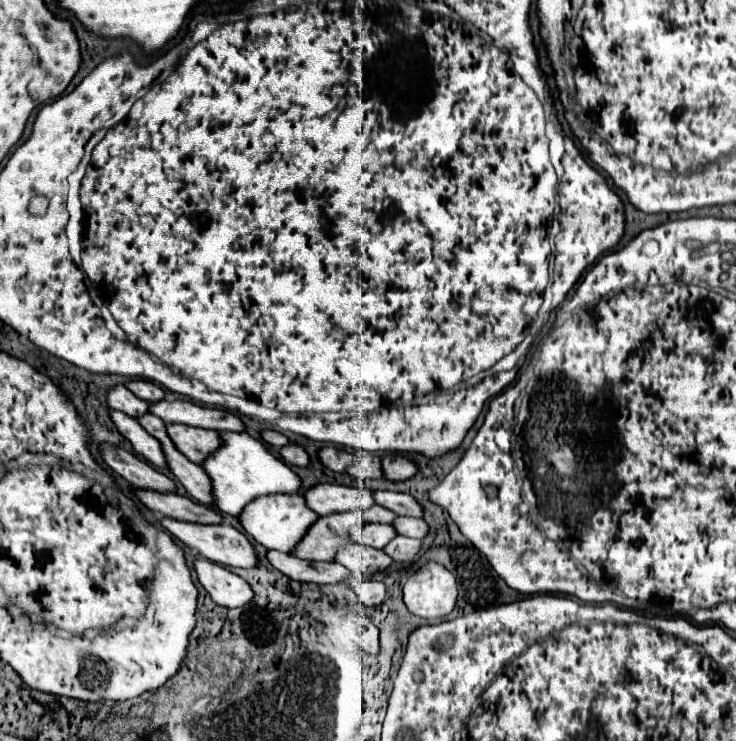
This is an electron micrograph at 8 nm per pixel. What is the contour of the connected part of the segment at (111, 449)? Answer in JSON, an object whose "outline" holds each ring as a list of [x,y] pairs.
{"outline":[[[103,445],[101,455],[105,463],[121,477],[125,477],[135,489],[149,489],[157,493],[177,493],[177,485],[171,477],[159,473],[155,467],[151,467],[147,461],[141,461],[137,455],[115,447],[115,445]]]}

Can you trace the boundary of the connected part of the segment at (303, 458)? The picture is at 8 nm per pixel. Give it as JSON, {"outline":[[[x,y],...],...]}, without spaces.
{"outline":[[[285,445],[281,447],[281,457],[289,463],[289,465],[297,465],[297,467],[307,467],[309,465],[309,453],[299,447],[299,445]]]}

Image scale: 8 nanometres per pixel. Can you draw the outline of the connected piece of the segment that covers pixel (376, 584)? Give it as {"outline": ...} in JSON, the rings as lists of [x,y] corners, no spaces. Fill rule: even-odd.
{"outline":[[[359,579],[353,583],[353,591],[357,595],[357,599],[367,605],[381,605],[387,597],[387,587],[383,581],[375,581],[375,579]]]}

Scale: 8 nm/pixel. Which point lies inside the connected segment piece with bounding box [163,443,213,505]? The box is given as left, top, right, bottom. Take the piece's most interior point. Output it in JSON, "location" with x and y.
{"location":[195,480]}

